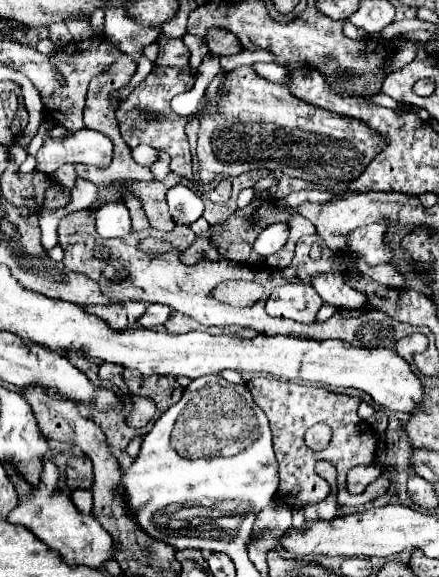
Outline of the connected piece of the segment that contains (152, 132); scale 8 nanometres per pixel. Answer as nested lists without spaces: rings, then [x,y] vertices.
[[[153,67],[151,73],[147,75],[147,79],[143,83],[139,83],[133,93],[129,95],[129,101],[121,103],[119,109],[123,109],[125,115],[129,115],[129,119],[121,119],[119,117],[119,127],[121,127],[121,135],[125,139],[125,143],[129,147],[137,147],[139,143],[147,143],[159,151],[167,151],[171,155],[173,161],[173,171],[177,171],[179,175],[191,179],[191,151],[189,151],[189,141],[185,135],[185,125],[189,121],[189,117],[181,117],[175,115],[169,109],[169,101],[183,93],[189,91],[195,83],[195,71],[191,73],[189,67],[177,69],[177,67]]]

